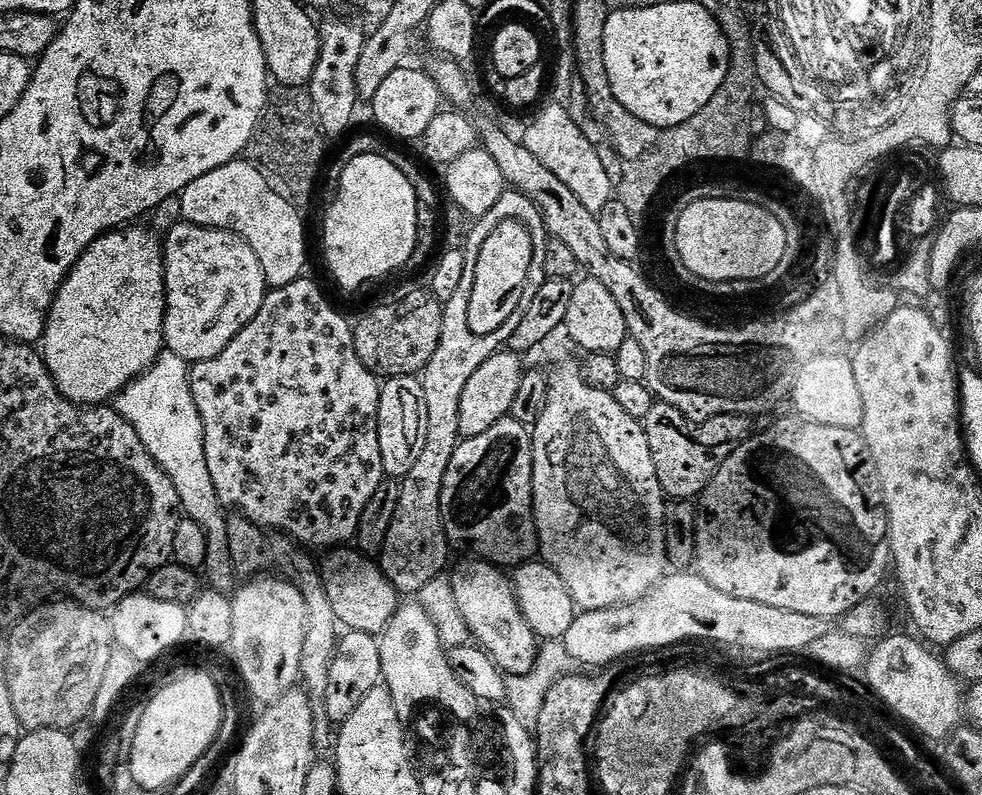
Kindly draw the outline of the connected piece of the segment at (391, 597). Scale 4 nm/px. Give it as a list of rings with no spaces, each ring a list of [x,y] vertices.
[[[340,548],[335,552],[322,578],[337,621],[349,631],[381,635],[399,608],[399,591],[375,561],[362,557],[352,548]]]

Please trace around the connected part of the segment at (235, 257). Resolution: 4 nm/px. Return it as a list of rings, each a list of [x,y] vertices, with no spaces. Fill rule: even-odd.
[[[179,222],[162,240],[164,250],[164,343],[167,351],[189,362],[209,360],[226,350],[232,339],[258,314],[270,291],[258,254],[236,232]]]

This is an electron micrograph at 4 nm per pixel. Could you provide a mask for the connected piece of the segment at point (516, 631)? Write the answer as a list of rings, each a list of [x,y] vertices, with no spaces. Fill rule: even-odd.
[[[472,559],[476,560],[464,560],[453,572],[450,572],[455,601],[458,602],[458,607],[466,618],[466,626],[471,632],[471,639],[487,652],[501,672],[521,676],[531,671],[536,663],[537,634],[526,622],[518,606],[509,573],[504,573],[507,571],[503,567],[487,559]]]

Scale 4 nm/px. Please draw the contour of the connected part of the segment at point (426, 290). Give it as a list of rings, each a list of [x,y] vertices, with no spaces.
[[[425,279],[410,280],[396,287],[392,292],[382,296],[378,304],[364,311],[354,322],[355,352],[371,373],[380,378],[410,378],[419,375],[434,356],[441,340],[443,322],[443,303],[435,297],[432,285]]]

